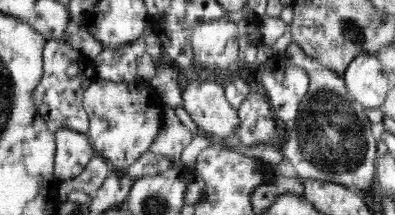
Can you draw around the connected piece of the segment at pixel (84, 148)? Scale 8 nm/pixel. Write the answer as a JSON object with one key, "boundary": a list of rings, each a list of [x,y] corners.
{"boundary":[[[66,128],[54,133],[57,151],[54,159],[54,175],[60,181],[70,180],[83,172],[91,157],[96,155],[87,134]]]}

